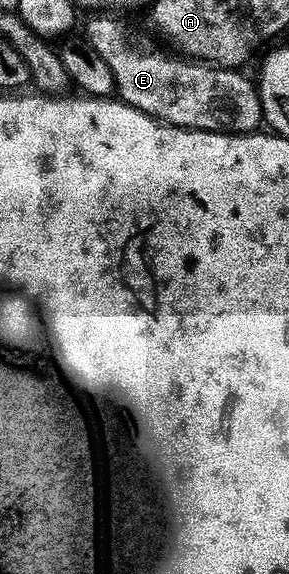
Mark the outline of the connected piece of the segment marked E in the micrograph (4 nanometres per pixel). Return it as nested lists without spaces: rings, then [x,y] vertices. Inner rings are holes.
[[[93,16],[89,23],[85,26],[85,34],[89,37],[88,49],[100,61],[104,62],[114,76],[114,84],[116,86],[115,94],[122,102],[126,102],[128,106],[133,106],[136,110],[142,110],[144,114],[149,114],[152,118],[162,122],[168,122],[170,126],[183,126],[186,130],[218,130],[221,134],[252,134],[258,129],[257,125],[262,125],[263,115],[261,113],[261,96],[258,87],[252,82],[243,80],[240,76],[240,69],[222,68],[216,64],[191,64],[190,59],[185,56],[178,56],[176,53],[168,52],[164,54],[161,50],[145,50],[145,46],[141,42],[129,42],[129,38],[125,35],[125,26],[117,19],[117,16]]]

